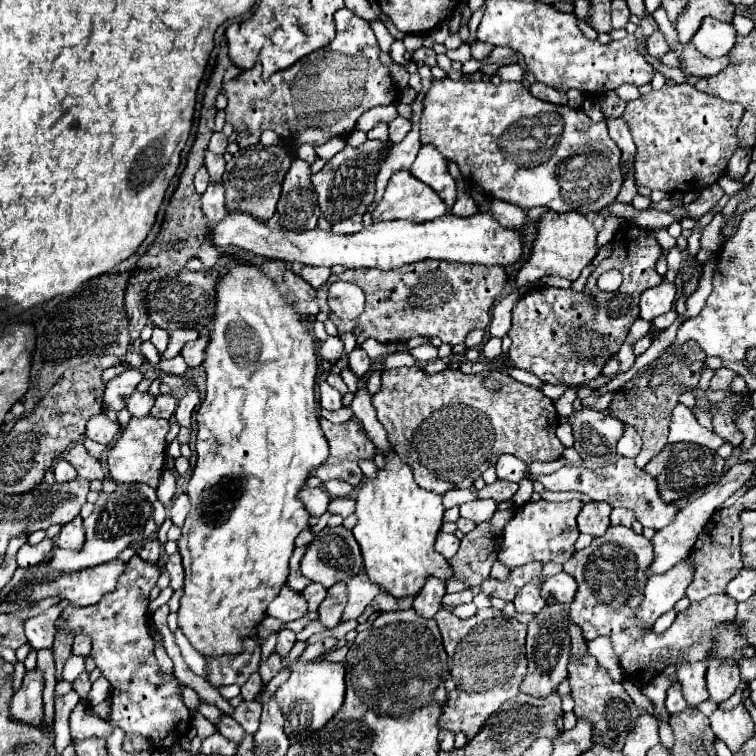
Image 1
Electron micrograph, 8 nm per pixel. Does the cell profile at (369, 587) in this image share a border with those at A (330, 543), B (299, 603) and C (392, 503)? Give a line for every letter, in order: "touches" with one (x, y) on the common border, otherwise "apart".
A: touches (353, 575)
B: apart
C: touches (371, 580)

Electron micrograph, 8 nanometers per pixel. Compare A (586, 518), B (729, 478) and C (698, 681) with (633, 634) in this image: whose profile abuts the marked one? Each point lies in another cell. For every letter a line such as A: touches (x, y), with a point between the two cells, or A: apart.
A: touches (603, 532)
B: touches (651, 560)
C: touches (688, 660)

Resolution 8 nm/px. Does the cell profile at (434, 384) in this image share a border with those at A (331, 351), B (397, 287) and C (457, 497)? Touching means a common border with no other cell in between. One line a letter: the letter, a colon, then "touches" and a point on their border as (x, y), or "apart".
A: apart
B: apart
C: touches (458, 488)

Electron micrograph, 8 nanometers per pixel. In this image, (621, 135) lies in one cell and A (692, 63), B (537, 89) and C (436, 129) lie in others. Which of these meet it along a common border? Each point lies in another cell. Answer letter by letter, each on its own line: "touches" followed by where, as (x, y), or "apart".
A: apart
B: apart
C: touches (615, 143)

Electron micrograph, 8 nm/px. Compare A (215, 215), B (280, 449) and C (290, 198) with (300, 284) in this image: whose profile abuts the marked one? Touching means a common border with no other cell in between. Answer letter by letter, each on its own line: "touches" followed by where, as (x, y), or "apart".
A: apart
B: touches (297, 310)
C: apart

